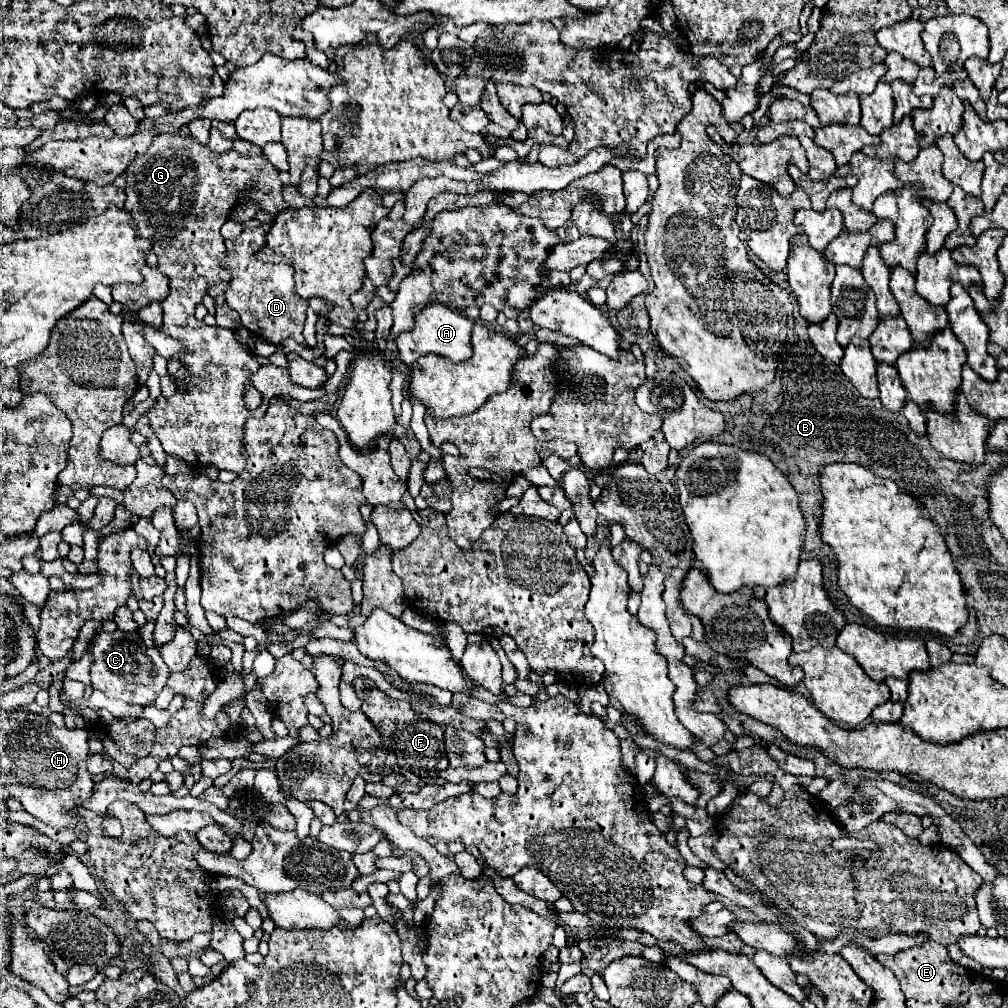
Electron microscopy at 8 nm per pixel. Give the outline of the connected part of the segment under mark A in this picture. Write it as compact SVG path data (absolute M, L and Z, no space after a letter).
M428 304L416 316L414 328L410 332L402 332L396 338L400 360L410 366L412 362L416 362L416 358L422 358L426 354L440 354L450 358L452 362L464 362L472 356L472 344L470 344L472 328L474 328L472 320L464 318L460 312L454 312L444 304Z

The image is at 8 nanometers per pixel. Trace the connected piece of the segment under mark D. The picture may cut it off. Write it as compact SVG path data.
M244 228L240 236L226 240L226 256L224 266L230 268L232 280L226 290L226 304L240 314L242 326L246 326L252 334L282 344L288 338L294 338L298 344L308 346L302 334L308 300L300 298L294 292L294 274L290 264L266 264L256 258L256 252L264 246L264 228Z

